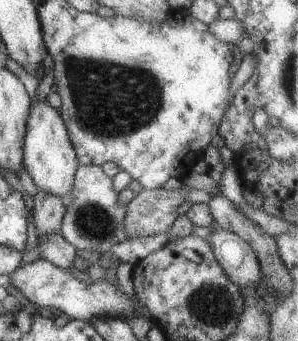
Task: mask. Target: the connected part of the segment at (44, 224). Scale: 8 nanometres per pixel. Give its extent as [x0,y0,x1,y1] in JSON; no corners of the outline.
[33,190,66,240]

